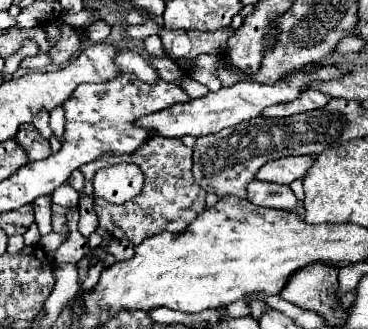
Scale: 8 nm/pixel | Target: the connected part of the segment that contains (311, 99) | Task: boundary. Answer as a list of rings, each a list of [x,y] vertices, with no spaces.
[[[307,90],[301,98],[297,98],[293,102],[269,106],[269,110],[265,110],[263,116],[267,116],[267,118],[285,118],[285,116],[293,116],[293,114],[299,114],[299,112],[317,110],[317,108],[325,106],[329,100],[331,100],[329,94],[323,94],[319,90]]]

